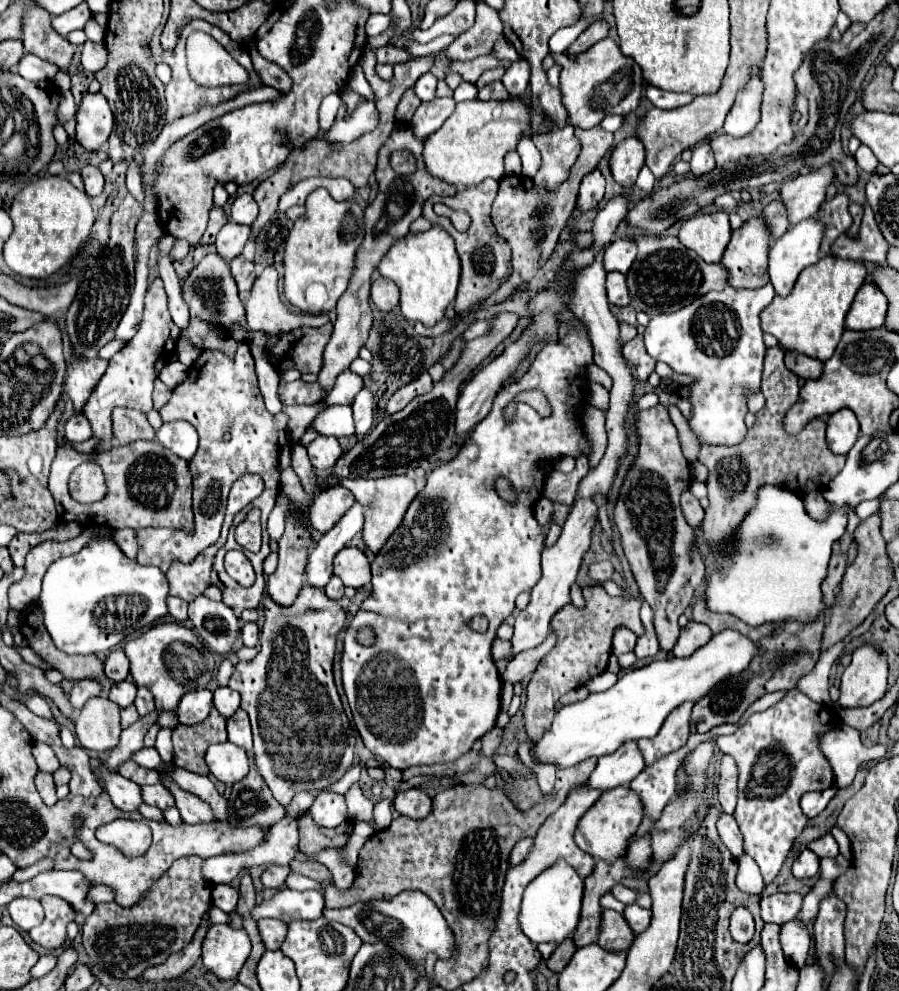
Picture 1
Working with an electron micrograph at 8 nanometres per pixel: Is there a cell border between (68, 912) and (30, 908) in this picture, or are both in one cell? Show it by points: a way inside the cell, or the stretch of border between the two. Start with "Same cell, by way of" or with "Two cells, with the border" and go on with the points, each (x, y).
Two cells, with the border (29, 932), (32, 929), (36, 928), (38, 925), (41, 925), (41, 922), (44, 920), (44, 909), (42, 908), (40, 900)

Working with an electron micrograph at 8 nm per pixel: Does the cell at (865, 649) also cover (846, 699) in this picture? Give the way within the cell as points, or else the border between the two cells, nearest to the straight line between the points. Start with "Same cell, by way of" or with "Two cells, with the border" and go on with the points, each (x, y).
Same cell, by way of (855, 685)

